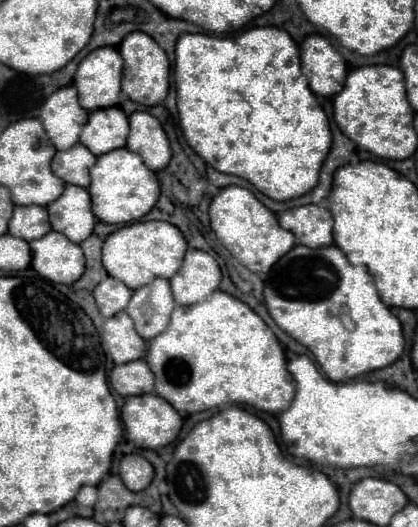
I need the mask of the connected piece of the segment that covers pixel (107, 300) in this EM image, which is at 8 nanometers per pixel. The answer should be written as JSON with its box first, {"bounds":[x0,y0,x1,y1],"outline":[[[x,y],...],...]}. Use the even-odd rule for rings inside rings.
{"bounds":[94,277,132,317],"outline":[[[114,277],[102,279],[94,289],[94,299],[102,317],[112,317],[114,313],[124,311],[130,297],[132,297],[132,291]]]}

